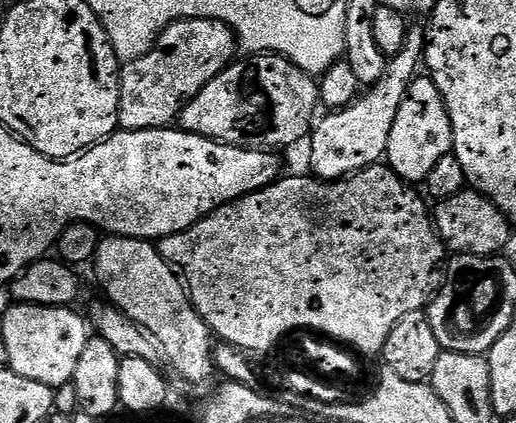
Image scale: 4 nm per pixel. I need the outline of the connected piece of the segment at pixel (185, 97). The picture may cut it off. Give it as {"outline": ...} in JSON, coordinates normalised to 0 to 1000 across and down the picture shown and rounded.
{"outline":[[[376,43],[374,47],[345,47],[318,69],[310,92],[275,137],[246,144],[233,163],[233,239],[229,270],[233,303],[244,312],[291,307],[293,303],[322,303],[343,291],[349,262],[380,229],[399,203],[399,194],[415,194],[430,165],[452,149],[461,132],[461,97],[444,57],[407,43]]]}

